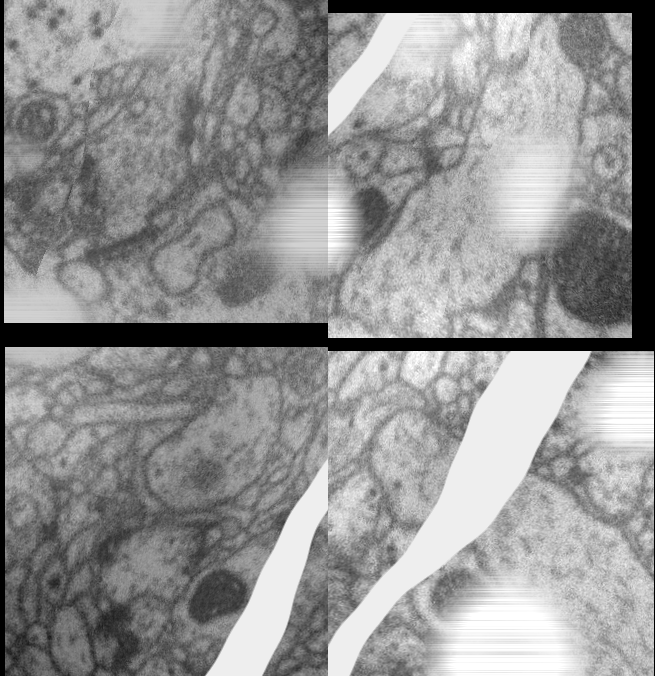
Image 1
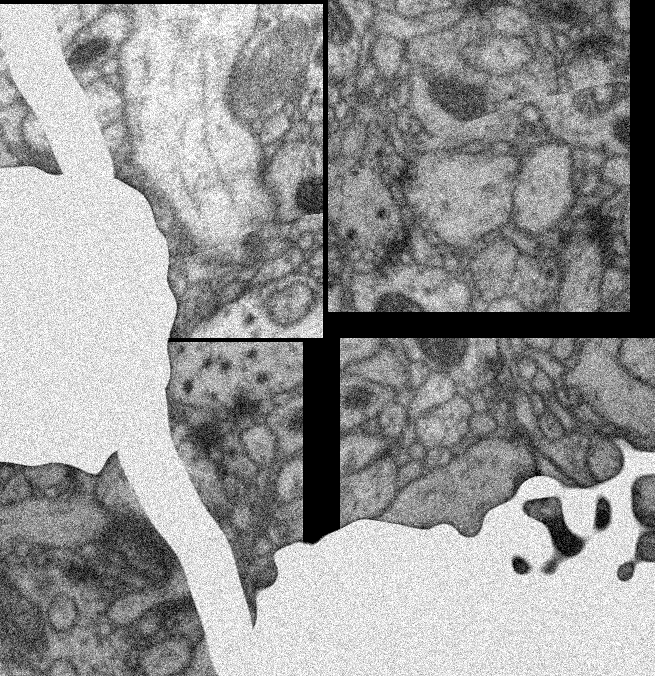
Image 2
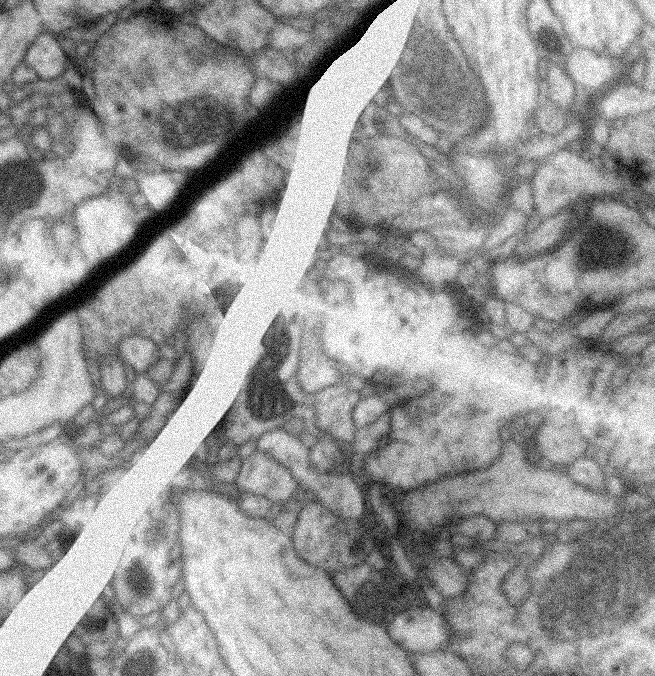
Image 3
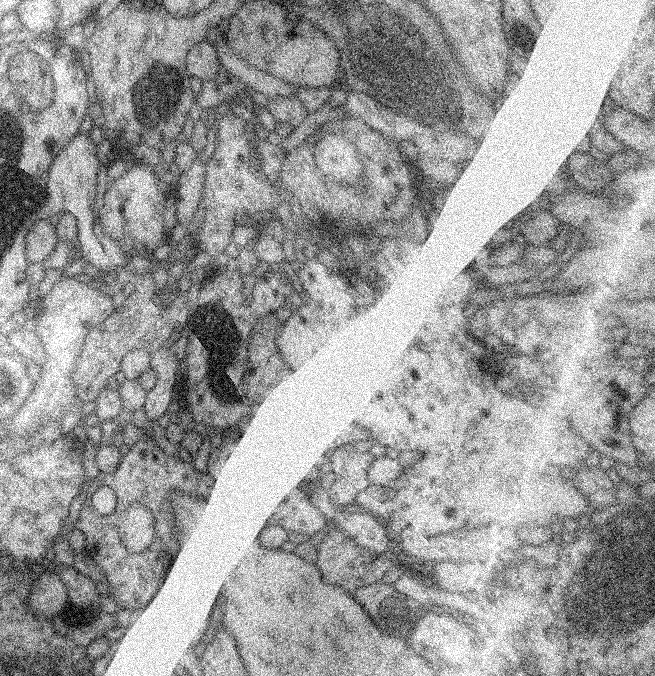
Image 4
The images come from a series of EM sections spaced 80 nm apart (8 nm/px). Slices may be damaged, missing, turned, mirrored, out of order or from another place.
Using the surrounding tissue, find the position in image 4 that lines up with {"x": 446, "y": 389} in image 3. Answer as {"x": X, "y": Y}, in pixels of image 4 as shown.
{"x": 451, "y": 451}

